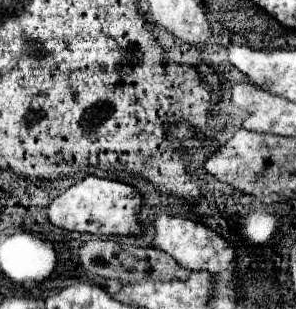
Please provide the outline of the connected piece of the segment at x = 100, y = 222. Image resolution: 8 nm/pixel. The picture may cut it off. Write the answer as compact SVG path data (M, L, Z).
M88 176L52 200L52 204L48 206L48 218L54 226L76 232L106 234L106 236L108 234L140 236L144 232L138 220L142 204L144 204L142 194L134 186L116 180L104 180L98 176Z

